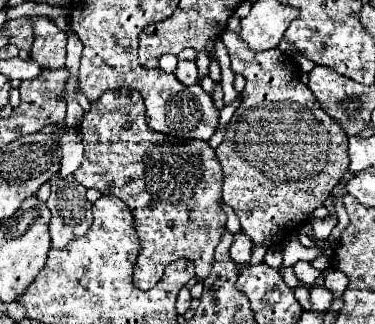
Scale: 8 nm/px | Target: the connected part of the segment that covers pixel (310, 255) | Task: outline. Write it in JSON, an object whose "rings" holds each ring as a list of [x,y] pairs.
{"rings":[[[294,245],[294,247],[290,247],[290,249],[284,251],[284,263],[282,263],[282,267],[292,267],[296,261],[314,261],[320,253],[322,253],[320,247],[306,249],[306,247]]]}

